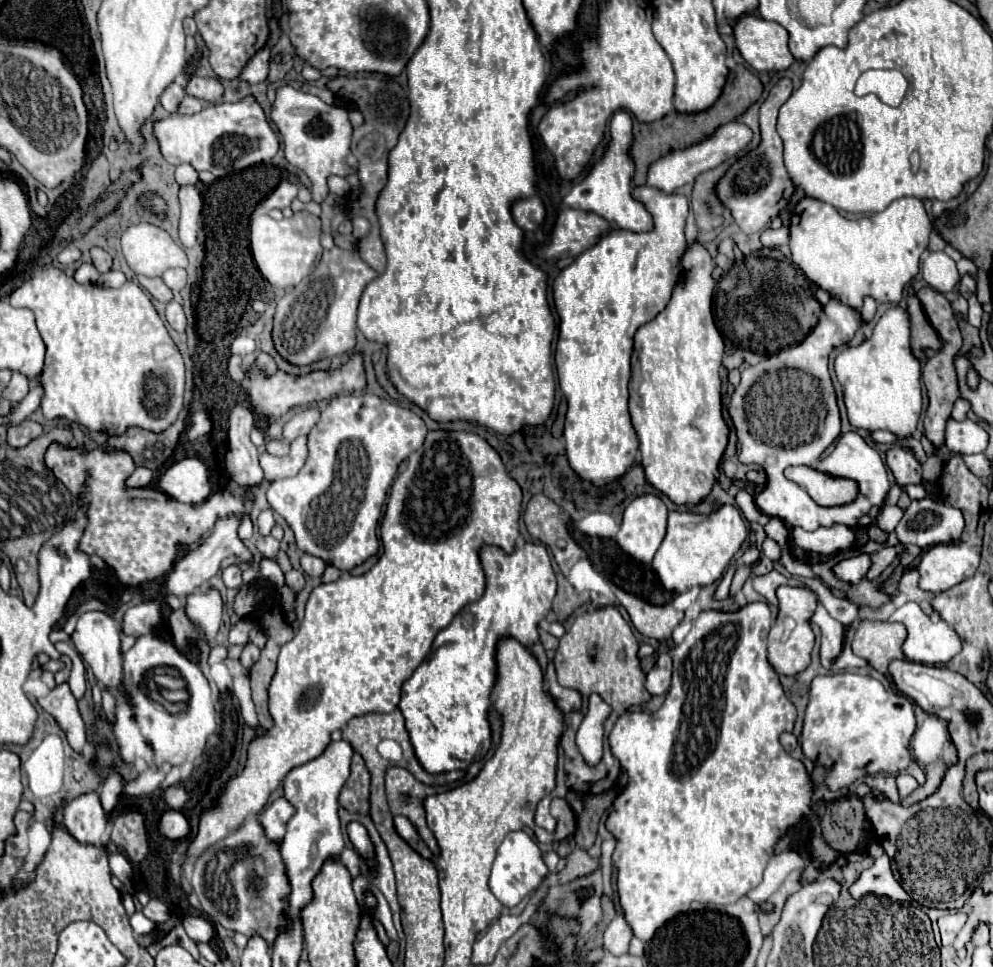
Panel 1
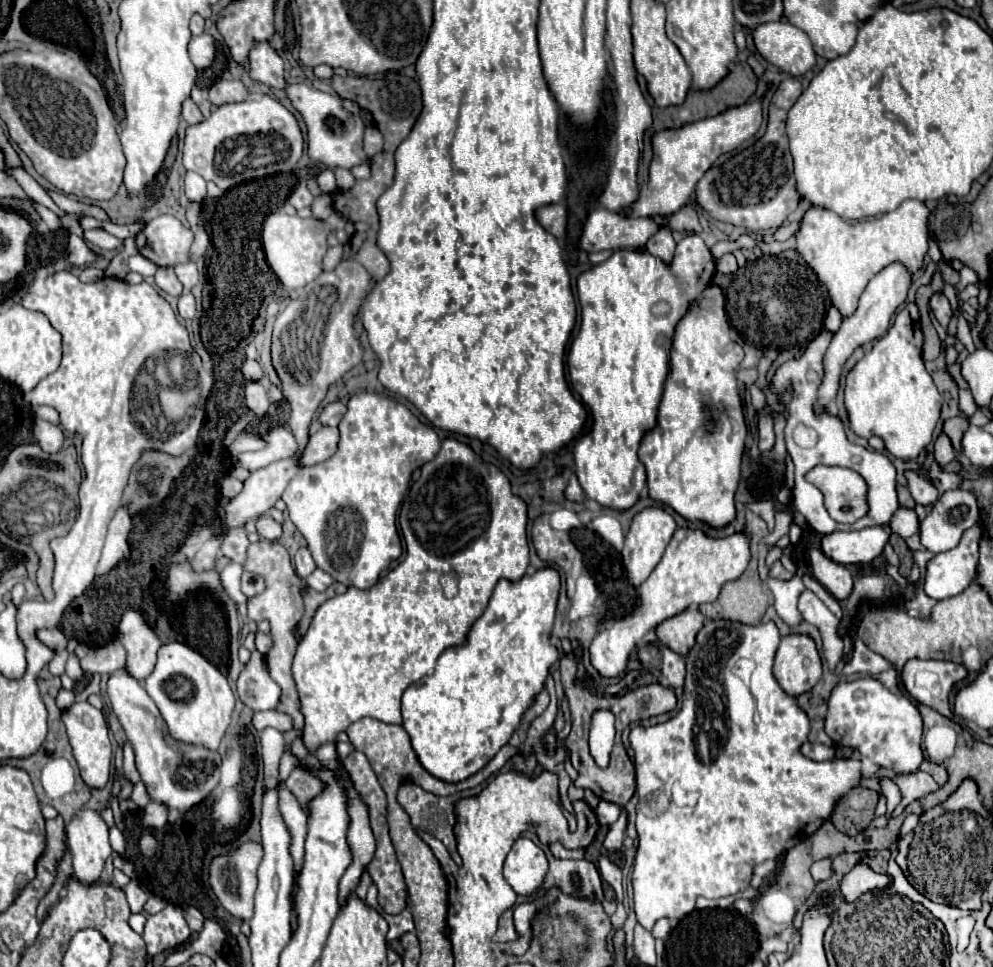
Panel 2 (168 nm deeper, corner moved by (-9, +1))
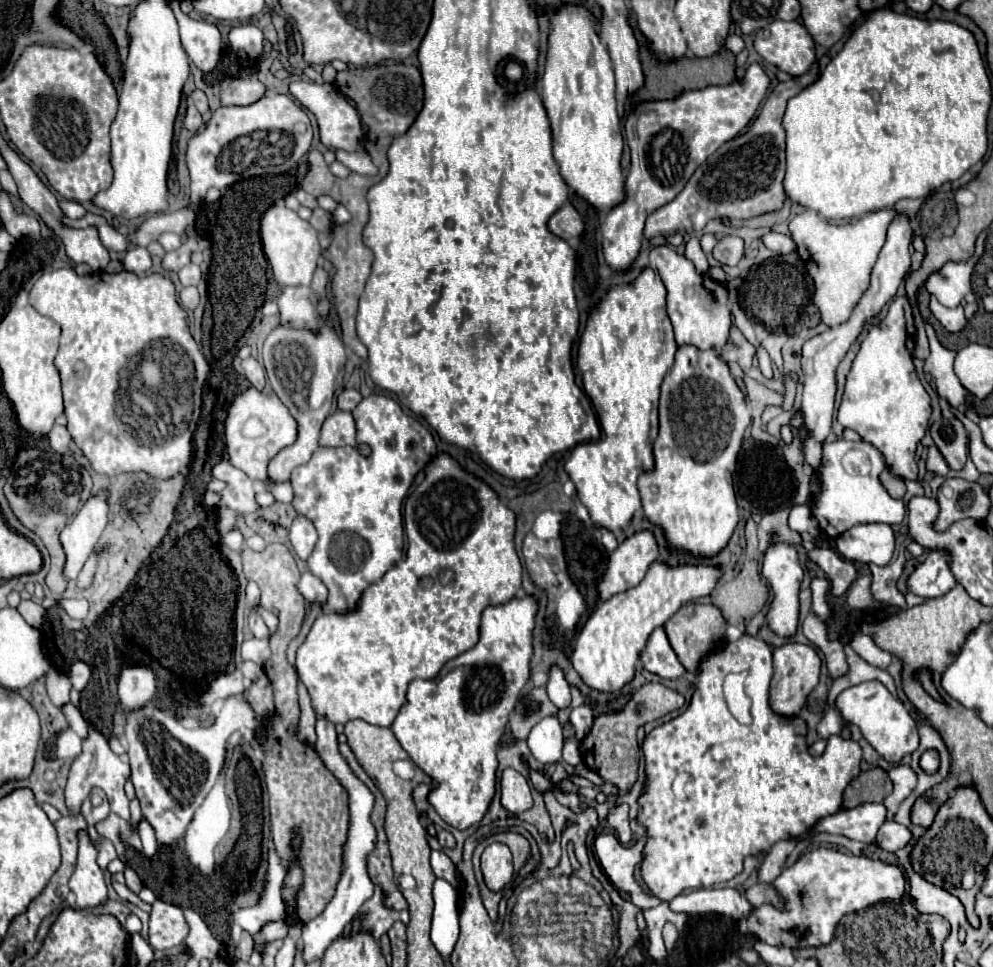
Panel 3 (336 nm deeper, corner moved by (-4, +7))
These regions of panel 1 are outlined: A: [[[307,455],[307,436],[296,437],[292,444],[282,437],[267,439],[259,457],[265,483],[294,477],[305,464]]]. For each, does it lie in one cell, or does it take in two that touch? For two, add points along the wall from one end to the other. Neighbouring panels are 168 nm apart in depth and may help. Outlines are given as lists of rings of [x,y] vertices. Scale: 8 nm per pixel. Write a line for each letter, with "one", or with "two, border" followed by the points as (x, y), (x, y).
A: two, border (291, 444), (289, 451), (283, 456), (276, 456), (263, 450)

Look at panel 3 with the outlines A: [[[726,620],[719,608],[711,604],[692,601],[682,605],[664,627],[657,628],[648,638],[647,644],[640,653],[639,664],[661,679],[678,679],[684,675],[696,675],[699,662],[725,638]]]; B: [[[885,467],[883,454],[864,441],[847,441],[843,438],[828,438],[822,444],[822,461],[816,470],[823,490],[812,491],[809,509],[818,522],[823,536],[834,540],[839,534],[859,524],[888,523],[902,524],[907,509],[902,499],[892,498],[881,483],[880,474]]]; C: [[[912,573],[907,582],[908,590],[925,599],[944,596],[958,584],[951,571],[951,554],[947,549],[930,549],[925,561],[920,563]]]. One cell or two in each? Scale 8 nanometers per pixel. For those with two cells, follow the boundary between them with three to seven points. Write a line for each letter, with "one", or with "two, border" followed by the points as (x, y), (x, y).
A: two, border (664, 627), (668, 642), (687, 673)
B: one
C: one

